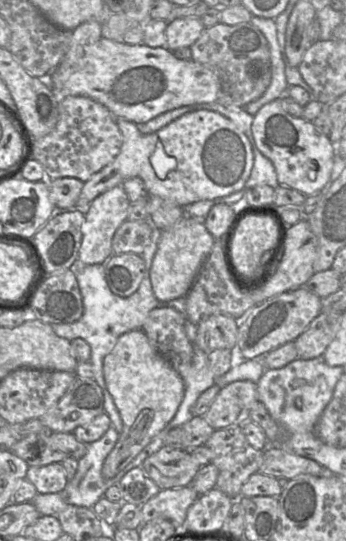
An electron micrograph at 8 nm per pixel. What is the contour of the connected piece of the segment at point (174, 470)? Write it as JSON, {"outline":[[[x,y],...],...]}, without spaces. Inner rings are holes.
{"outline":[[[162,446],[141,465],[161,490],[190,486],[201,468],[191,450]]]}

